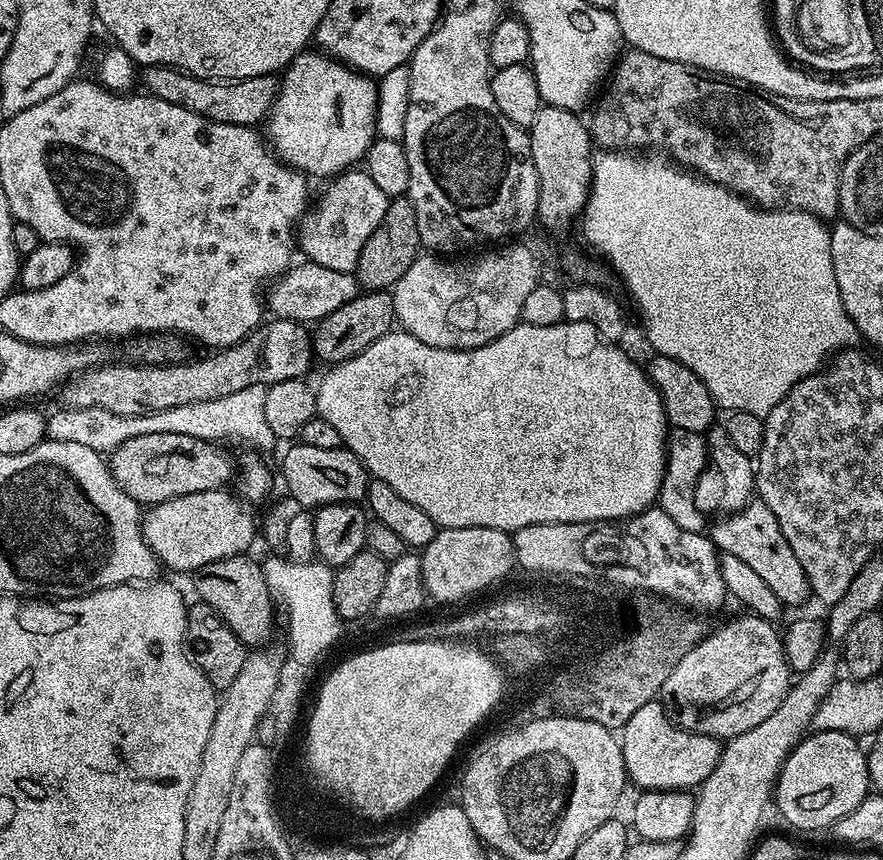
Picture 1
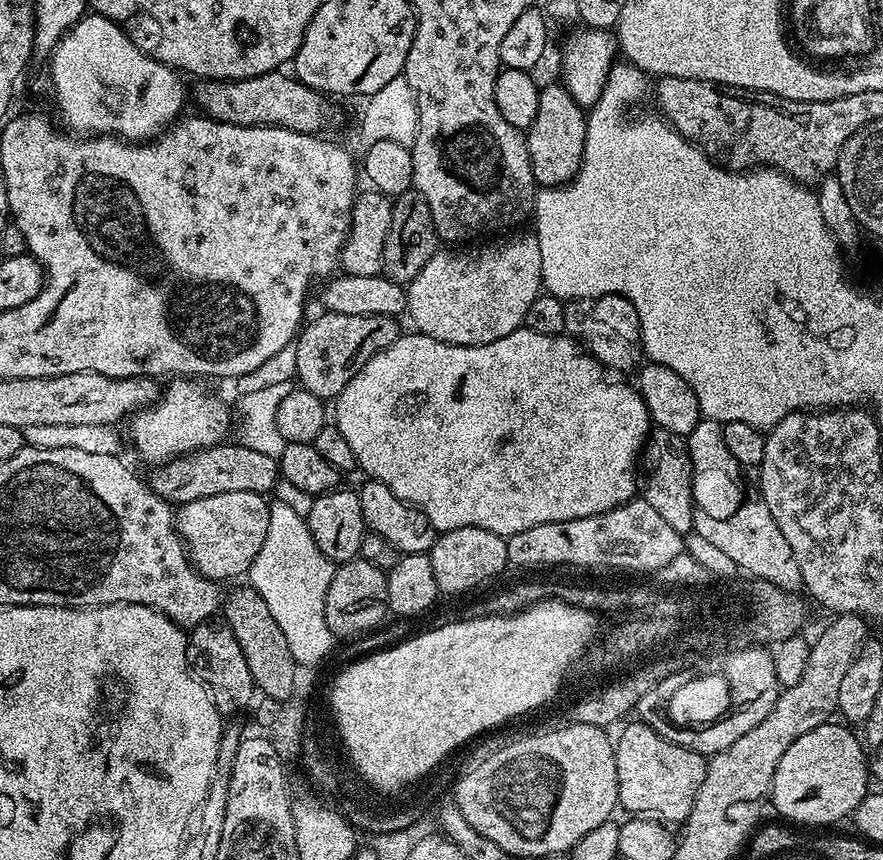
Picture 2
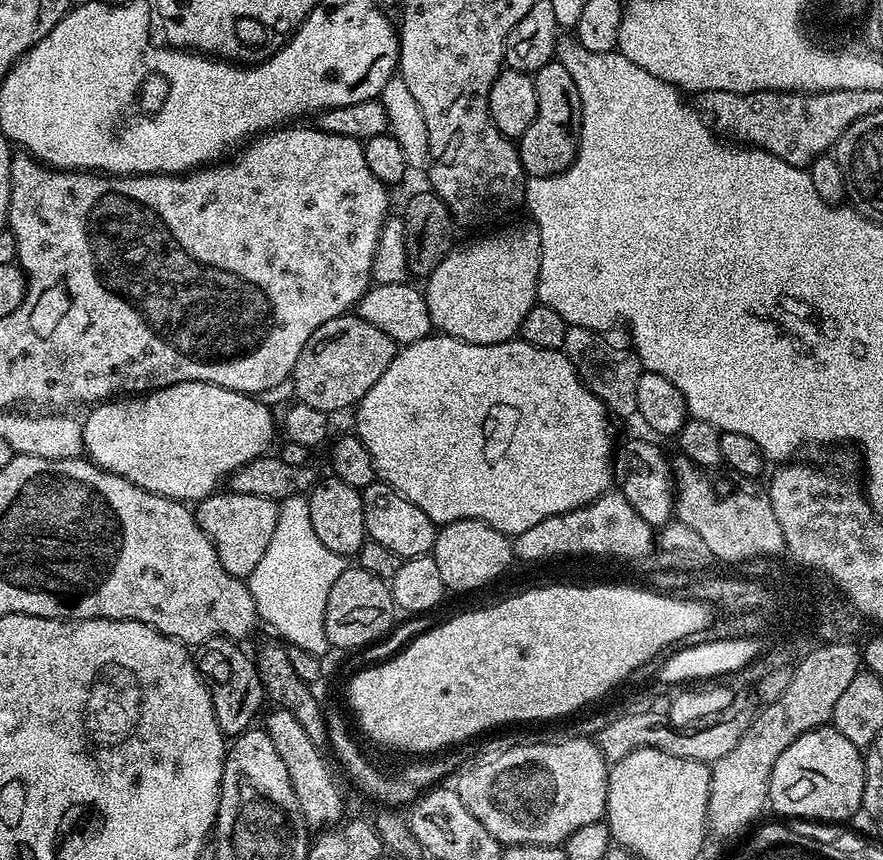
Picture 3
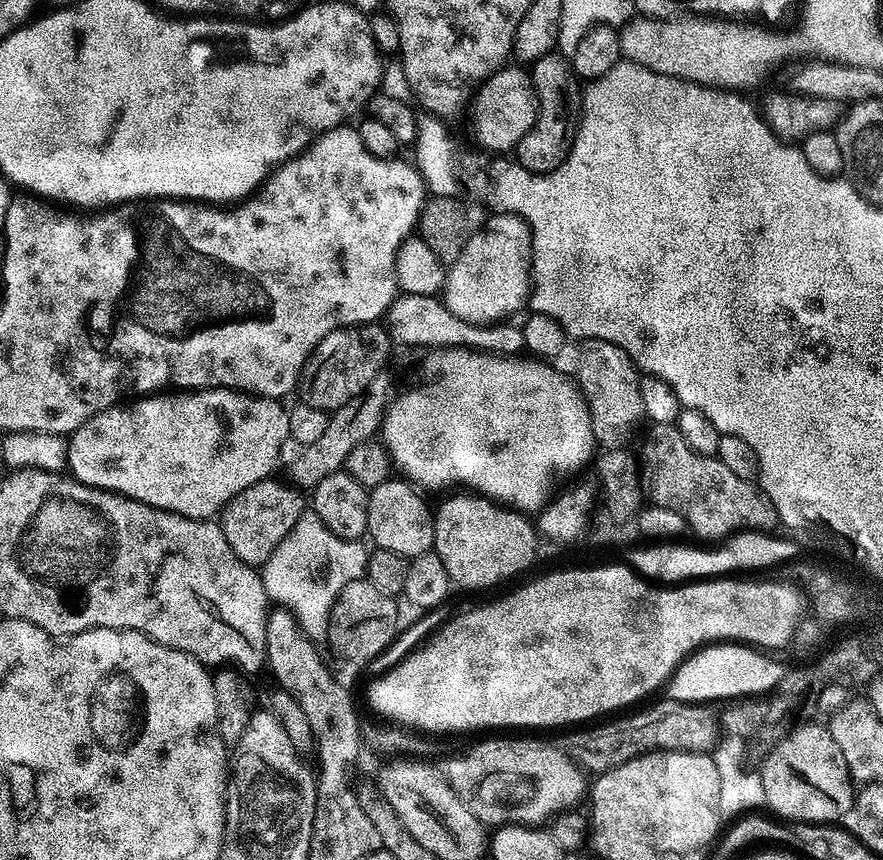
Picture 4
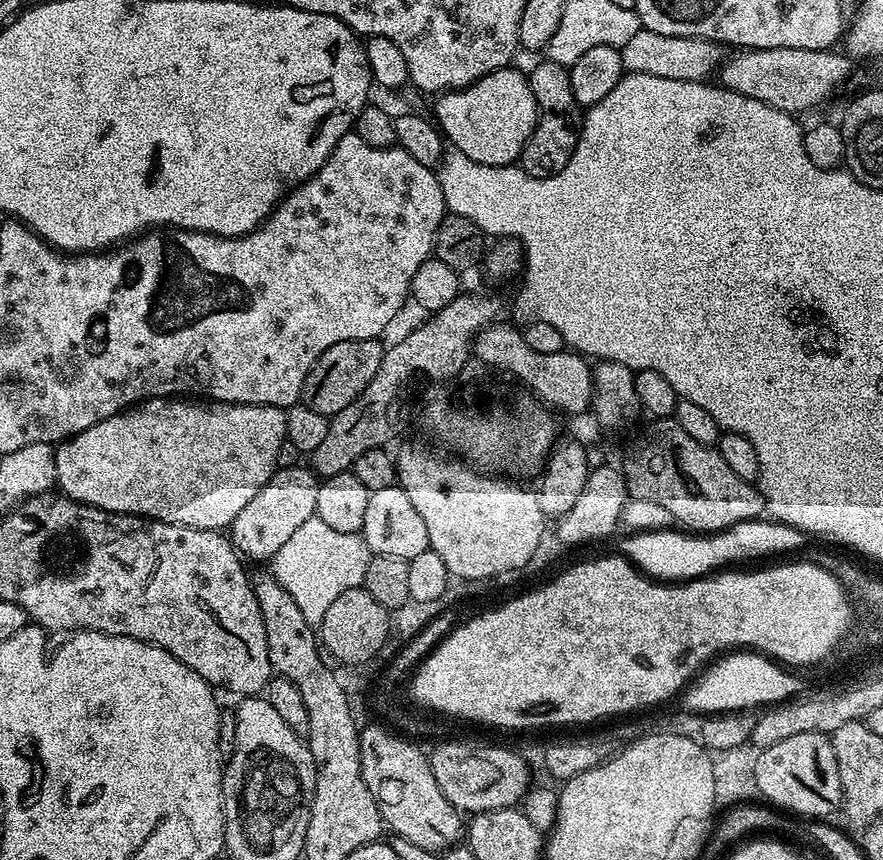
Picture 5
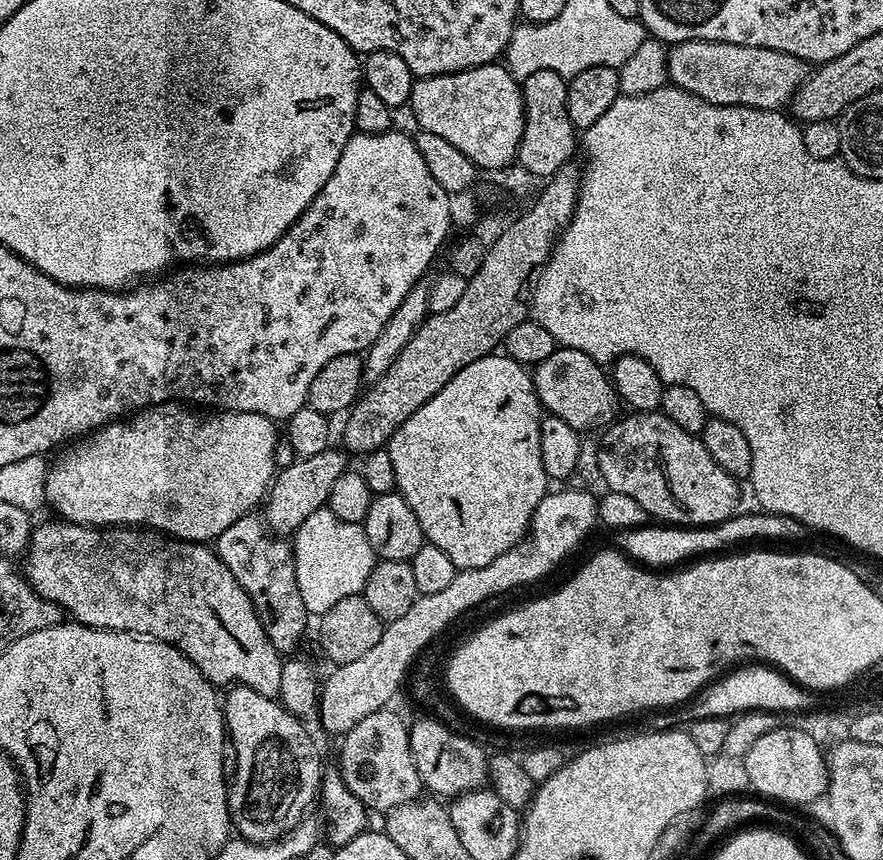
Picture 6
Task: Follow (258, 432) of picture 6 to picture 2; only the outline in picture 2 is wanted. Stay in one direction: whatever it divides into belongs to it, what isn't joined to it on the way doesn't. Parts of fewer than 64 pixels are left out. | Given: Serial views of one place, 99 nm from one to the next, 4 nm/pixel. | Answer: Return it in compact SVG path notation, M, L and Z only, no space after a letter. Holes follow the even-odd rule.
M176 378L171 381L172 389L165 391L161 395L160 399L156 403L149 406L149 408L143 408L142 411L135 413L131 417L130 425L132 424L132 440L136 443L136 452L144 460L156 460L161 458L172 458L177 454L187 454L190 452L196 452L200 448L212 448L214 445L221 443L225 439L224 436L227 432L230 432L230 424L228 428L228 422L233 421L232 416L228 413L228 408L219 400L216 396L211 396L204 388L199 388L199 383L196 383L190 378Z

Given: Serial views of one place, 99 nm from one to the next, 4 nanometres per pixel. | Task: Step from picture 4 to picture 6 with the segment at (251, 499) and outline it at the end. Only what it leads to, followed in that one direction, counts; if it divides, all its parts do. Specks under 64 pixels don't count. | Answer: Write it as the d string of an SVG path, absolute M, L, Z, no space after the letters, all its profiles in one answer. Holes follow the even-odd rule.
M330 446L322 454L298 458L292 465L277 471L262 504L262 519L275 535L291 537L302 526L302 522L310 518L310 514L327 505L334 482L338 482L338 478L342 478L342 474L350 468L349 457L340 452L335 452L335 447Z

